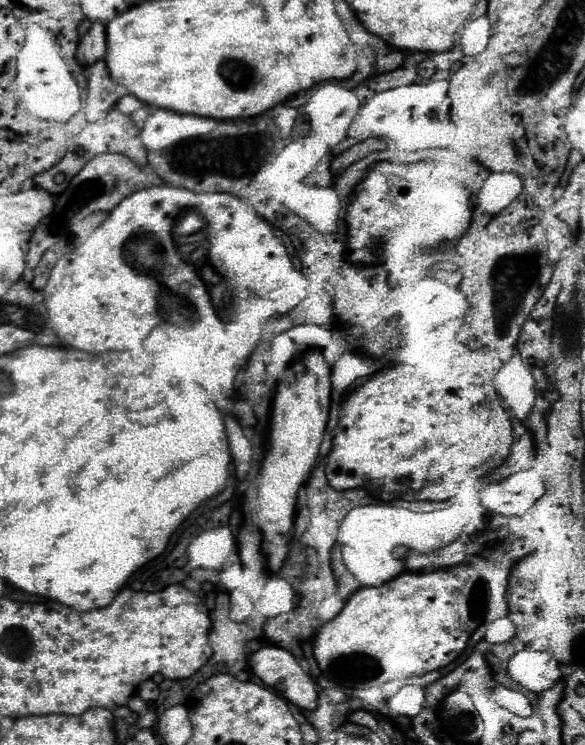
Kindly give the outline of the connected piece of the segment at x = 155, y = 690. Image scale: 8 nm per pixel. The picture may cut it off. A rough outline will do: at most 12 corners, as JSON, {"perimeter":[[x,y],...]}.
{"perimeter":[[153,680],[139,684],[137,696],[153,702],[159,694],[159,686]]}

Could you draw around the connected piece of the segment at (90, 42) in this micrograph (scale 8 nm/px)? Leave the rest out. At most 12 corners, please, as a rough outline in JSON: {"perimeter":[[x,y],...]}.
{"perimeter":[[93,24],[81,38],[77,60],[91,66],[107,52],[105,26]]}

